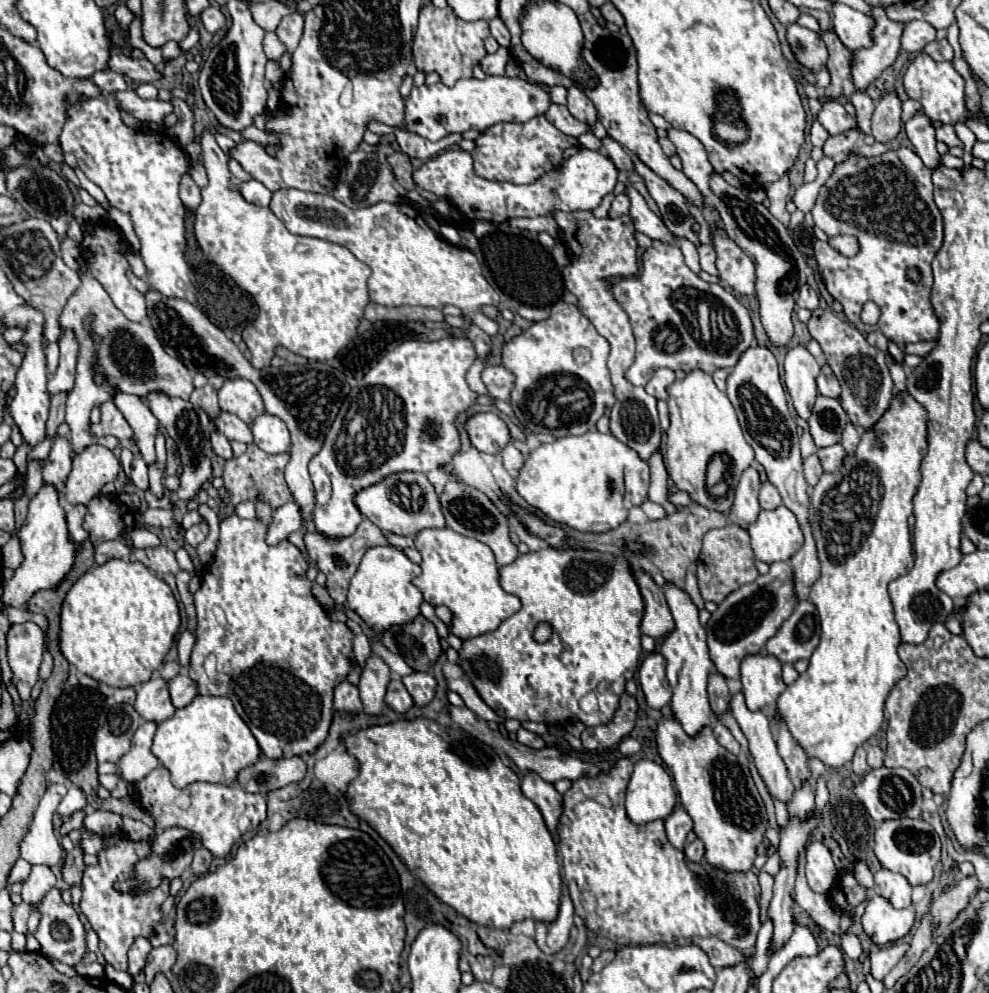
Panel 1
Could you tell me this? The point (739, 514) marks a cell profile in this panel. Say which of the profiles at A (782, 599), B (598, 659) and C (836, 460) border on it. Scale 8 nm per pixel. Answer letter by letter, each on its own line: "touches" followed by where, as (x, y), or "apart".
A: apart
B: apart
C: apart

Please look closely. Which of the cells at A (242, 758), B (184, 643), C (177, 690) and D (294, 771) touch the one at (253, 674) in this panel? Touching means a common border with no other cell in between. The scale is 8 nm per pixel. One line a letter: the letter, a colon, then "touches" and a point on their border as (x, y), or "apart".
A: touches (238, 715)
B: touches (192, 650)
C: touches (194, 681)
D: touches (283, 757)

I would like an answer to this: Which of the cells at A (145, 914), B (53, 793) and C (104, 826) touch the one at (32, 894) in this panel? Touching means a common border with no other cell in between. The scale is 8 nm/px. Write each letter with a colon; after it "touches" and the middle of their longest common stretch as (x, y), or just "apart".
A: apart
B: touches (42, 865)
C: apart

